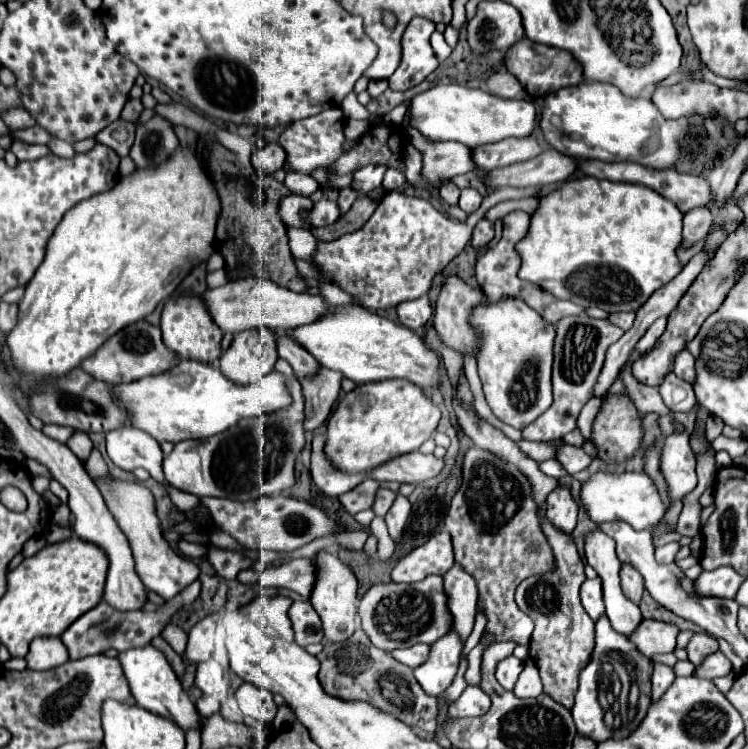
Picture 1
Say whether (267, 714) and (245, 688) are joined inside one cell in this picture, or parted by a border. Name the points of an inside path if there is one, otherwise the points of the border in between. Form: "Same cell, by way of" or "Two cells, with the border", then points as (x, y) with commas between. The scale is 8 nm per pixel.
Same cell, by way of (259, 716)

